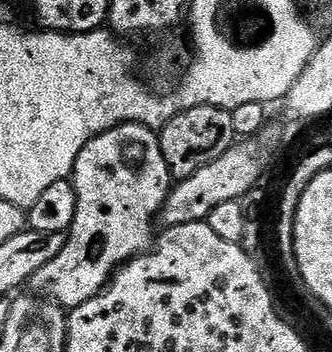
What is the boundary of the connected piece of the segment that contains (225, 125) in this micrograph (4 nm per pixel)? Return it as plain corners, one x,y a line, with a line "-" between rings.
210,105
179,111
166,126
159,128
158,134
162,157
166,157
166,165
176,181
191,180
206,165
225,155
238,139
234,133
232,112

